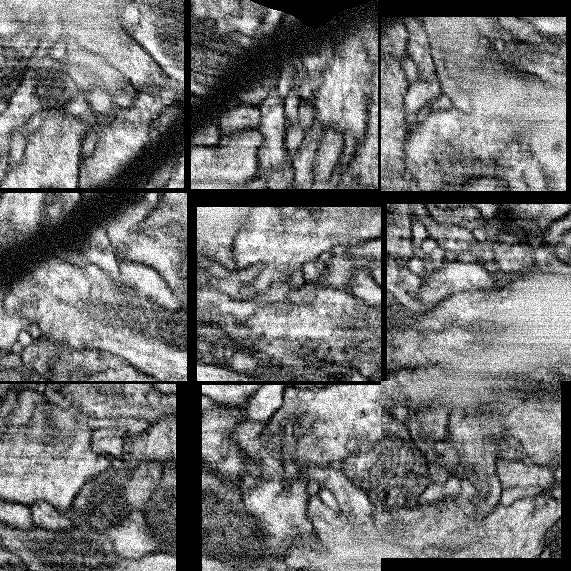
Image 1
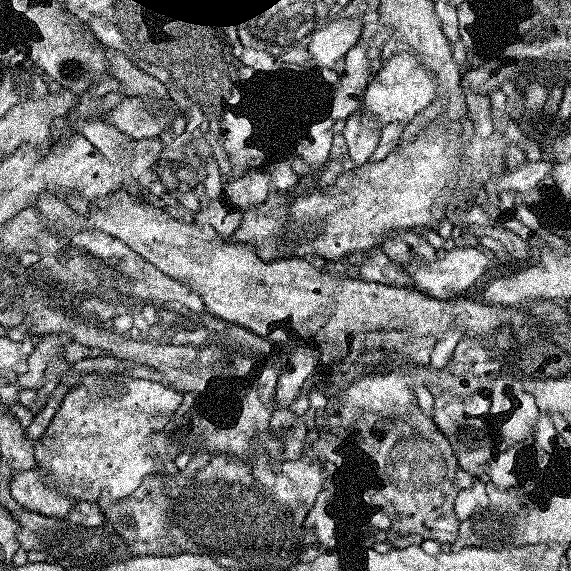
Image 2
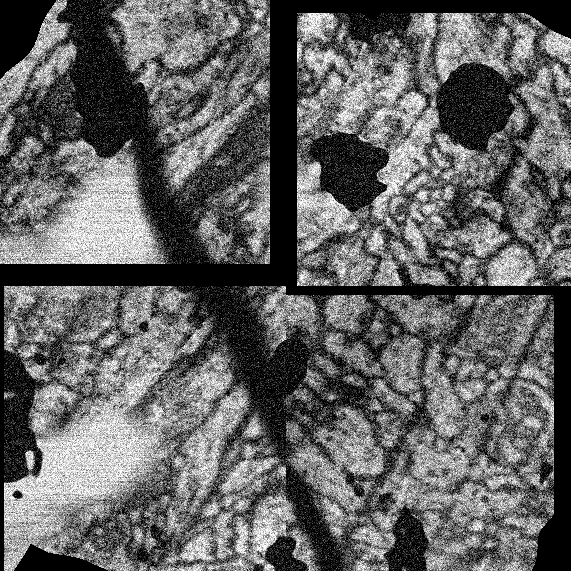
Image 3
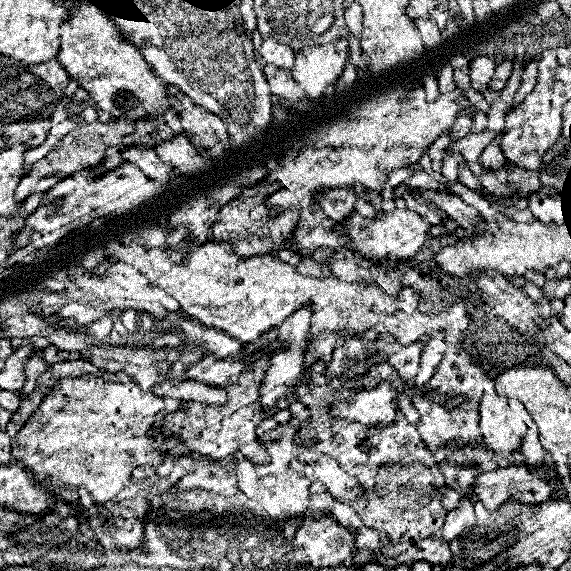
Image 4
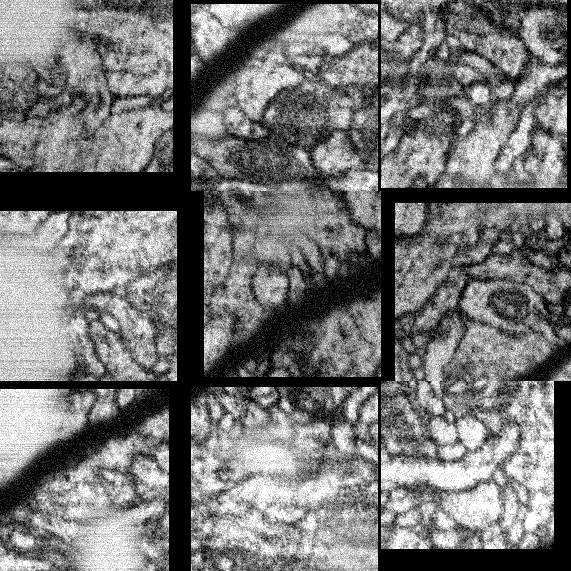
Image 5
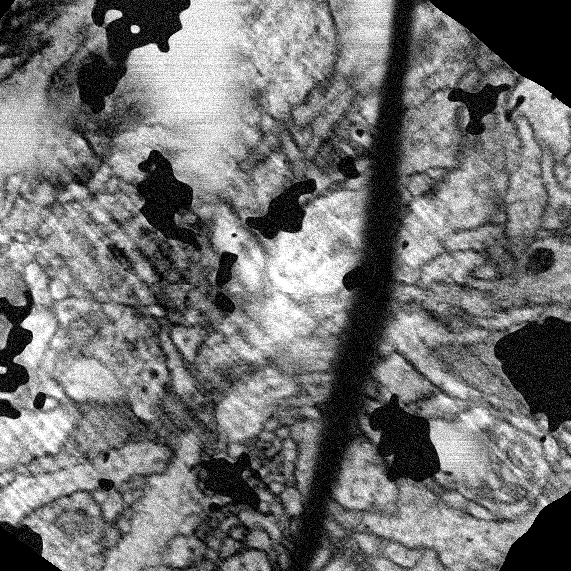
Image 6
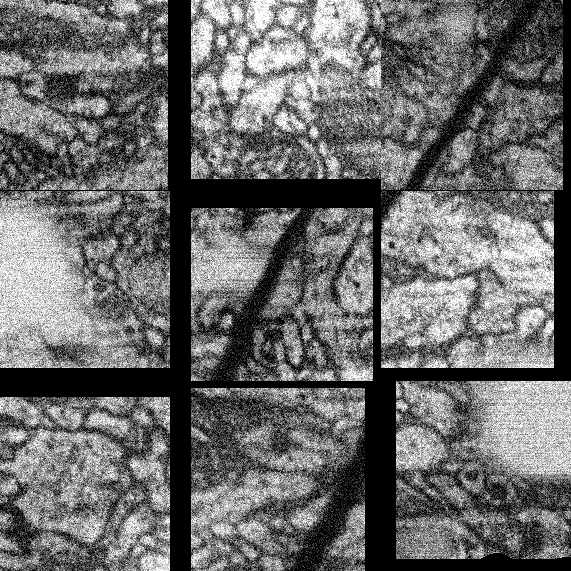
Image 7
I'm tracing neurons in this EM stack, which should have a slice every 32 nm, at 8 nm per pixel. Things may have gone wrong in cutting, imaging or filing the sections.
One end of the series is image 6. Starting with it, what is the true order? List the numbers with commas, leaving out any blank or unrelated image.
6, 4, 2, 7, 3, 1, 5

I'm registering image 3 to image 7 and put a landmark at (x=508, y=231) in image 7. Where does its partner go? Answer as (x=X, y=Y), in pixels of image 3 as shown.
(x=252, y=186)

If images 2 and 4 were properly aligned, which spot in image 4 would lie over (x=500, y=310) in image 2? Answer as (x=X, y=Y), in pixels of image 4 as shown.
(x=450, y=284)

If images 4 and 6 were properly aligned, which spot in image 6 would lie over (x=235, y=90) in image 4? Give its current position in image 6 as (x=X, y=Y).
(x=466, y=364)

